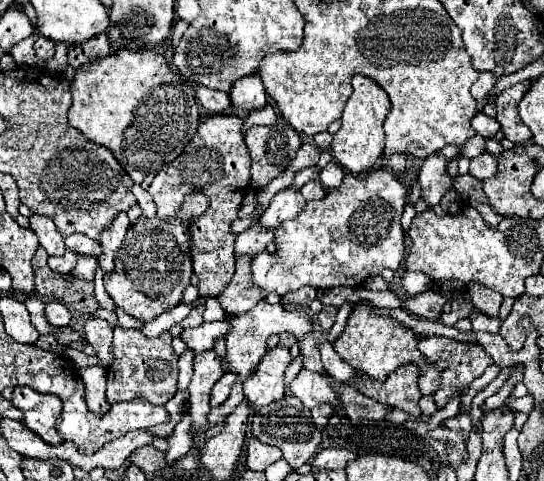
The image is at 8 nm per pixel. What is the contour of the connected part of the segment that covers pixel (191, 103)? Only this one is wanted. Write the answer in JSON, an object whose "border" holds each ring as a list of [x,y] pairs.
{"border":[[[118,50],[102,60],[92,60],[76,70],[70,82],[72,106],[68,110],[68,124],[82,132],[88,140],[112,150],[114,158],[130,174],[136,184],[142,184],[146,174],[156,174],[164,164],[178,158],[198,128],[198,104],[194,98],[194,84],[178,78],[166,64],[166,58],[154,50]]]}

